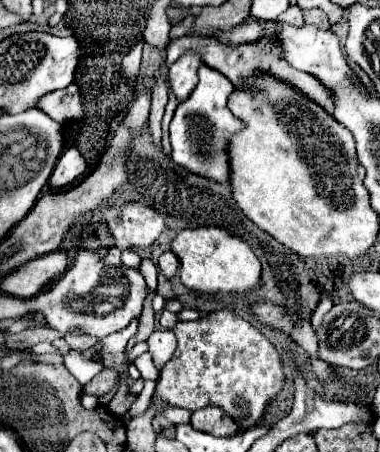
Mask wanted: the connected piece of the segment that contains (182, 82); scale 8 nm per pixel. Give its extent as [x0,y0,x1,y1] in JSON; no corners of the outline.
[168,51,202,101]

